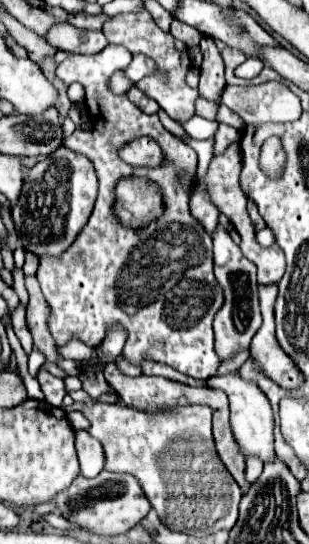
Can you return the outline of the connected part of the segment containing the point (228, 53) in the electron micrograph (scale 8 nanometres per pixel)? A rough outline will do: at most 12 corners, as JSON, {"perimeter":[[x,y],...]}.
{"perimeter":[[226,48],[221,53],[227,85],[248,85],[234,75],[247,57],[238,49]]}

